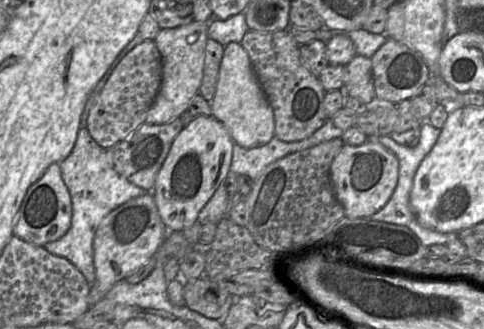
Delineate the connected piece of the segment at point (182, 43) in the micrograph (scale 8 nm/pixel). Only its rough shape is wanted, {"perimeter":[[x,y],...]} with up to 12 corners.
{"perimeter":[[209,21],[161,28],[162,82],[147,112],[164,124],[188,110],[203,77]]}

